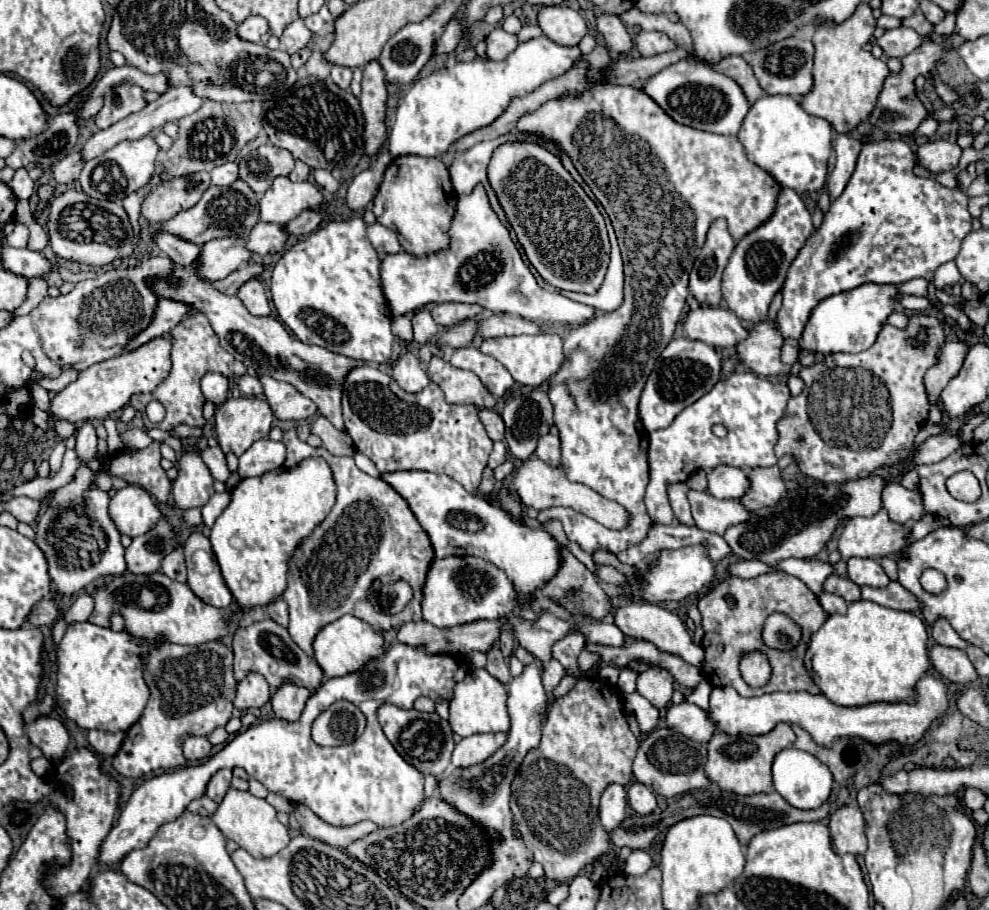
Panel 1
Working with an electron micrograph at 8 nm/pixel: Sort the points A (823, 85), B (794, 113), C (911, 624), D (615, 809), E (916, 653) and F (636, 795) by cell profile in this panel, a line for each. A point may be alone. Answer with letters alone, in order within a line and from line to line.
A
B
C E
D
F

